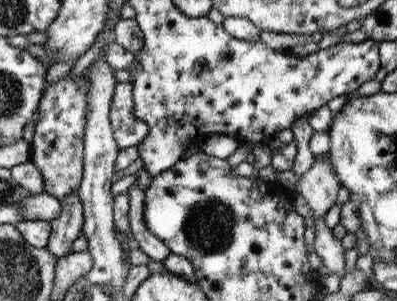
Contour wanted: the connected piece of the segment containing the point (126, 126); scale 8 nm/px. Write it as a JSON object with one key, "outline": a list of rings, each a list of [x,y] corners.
{"outline":[[[116,81],[110,109],[108,109],[108,120],[110,129],[115,139],[118,150],[139,146],[142,139],[148,135],[148,125],[136,116],[130,117],[132,109],[132,86],[130,82]]]}

